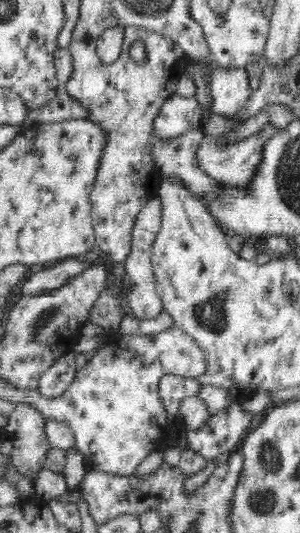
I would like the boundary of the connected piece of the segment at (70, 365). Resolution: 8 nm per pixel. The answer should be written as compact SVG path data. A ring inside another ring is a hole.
M69 353L45 372L38 389L49 399L60 397L71 386L75 375L75 353Z

